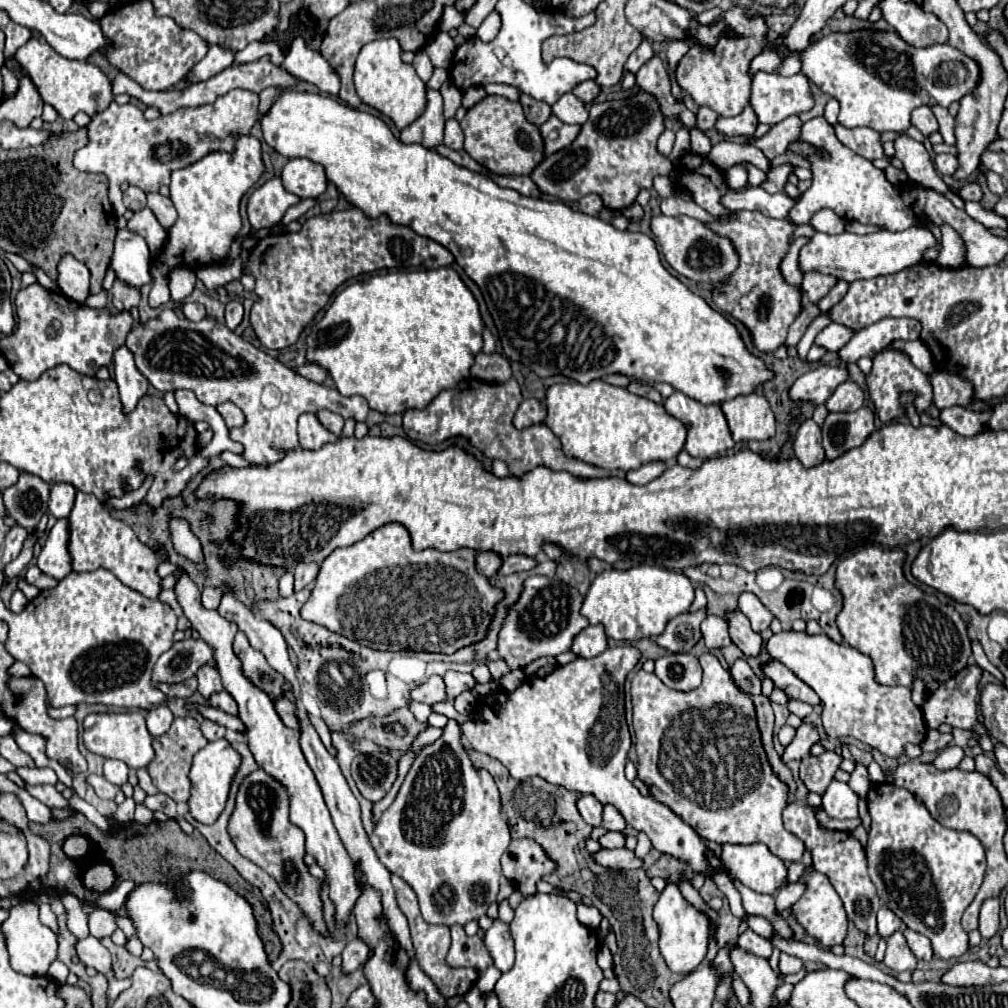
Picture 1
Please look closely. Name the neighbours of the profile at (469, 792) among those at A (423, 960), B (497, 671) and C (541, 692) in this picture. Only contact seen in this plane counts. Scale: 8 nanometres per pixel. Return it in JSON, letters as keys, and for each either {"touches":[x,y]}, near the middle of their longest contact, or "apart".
{"A":{"touches":[418,902]},"B":"apart","C":{"touches":[462,736]}}

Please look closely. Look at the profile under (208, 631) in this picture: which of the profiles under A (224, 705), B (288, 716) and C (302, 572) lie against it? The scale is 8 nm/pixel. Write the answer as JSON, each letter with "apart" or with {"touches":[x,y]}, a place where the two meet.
{"A":{"touches":[233,700]},"B":{"touches":[280,718]},"C":"apart"}

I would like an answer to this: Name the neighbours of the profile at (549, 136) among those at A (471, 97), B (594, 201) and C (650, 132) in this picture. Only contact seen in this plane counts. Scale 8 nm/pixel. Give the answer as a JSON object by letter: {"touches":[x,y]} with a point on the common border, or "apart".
{"A":"apart","B":"apart","C":{"touches":[569,145]}}

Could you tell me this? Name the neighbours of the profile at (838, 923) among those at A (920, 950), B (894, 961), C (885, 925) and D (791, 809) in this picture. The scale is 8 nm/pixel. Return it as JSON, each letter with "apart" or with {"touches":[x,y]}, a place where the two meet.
{"A":"apart","B":"apart","C":"apart","D":{"touches":[833,888]}}

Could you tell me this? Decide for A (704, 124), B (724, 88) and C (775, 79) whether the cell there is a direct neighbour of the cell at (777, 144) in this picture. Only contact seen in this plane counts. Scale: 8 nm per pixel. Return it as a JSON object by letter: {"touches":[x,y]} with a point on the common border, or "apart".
{"A":"apart","B":"apart","C":{"touches":[784,118]}}

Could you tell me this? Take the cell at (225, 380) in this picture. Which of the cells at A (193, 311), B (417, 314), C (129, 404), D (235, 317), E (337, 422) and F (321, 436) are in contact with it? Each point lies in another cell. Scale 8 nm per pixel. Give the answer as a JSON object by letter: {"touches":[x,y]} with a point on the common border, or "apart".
{"A":{"touches":[194,320]},"B":{"touches":[352,396]},"C":{"touches":[136,366]},"D":{"touches":[228,328]},"E":{"touches":[332,411]},"F":{"touches":[296,424]}}

